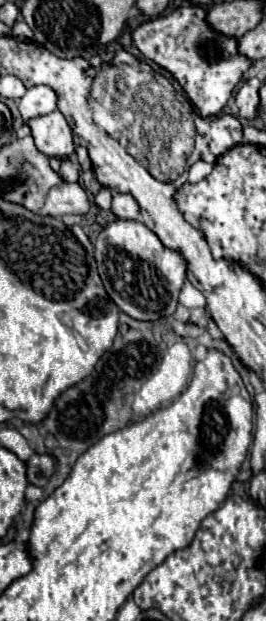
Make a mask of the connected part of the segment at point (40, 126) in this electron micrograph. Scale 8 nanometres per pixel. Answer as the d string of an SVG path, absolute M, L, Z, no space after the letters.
M53 111L51 115L43 115L39 119L31 119L27 123L31 127L31 135L35 145L47 157L57 159L71 159L77 151L73 141L73 131L61 111Z

